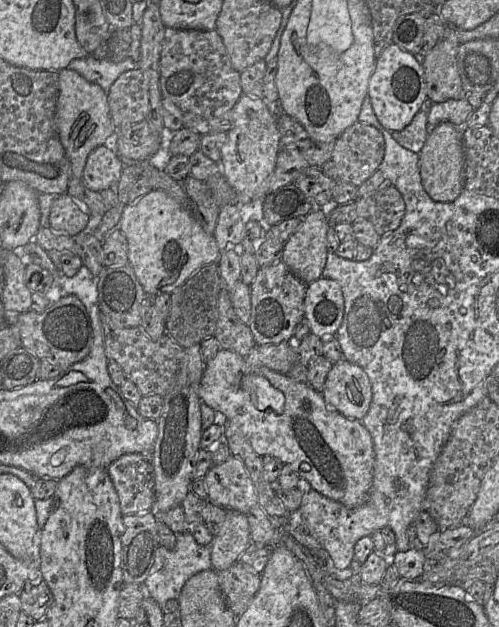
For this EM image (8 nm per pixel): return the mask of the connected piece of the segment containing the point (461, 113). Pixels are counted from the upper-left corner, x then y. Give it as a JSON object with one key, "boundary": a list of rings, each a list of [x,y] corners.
{"boundary":[[[467,98],[435,103],[428,112],[427,132],[430,134],[442,122],[450,122],[462,128],[473,111]]]}

